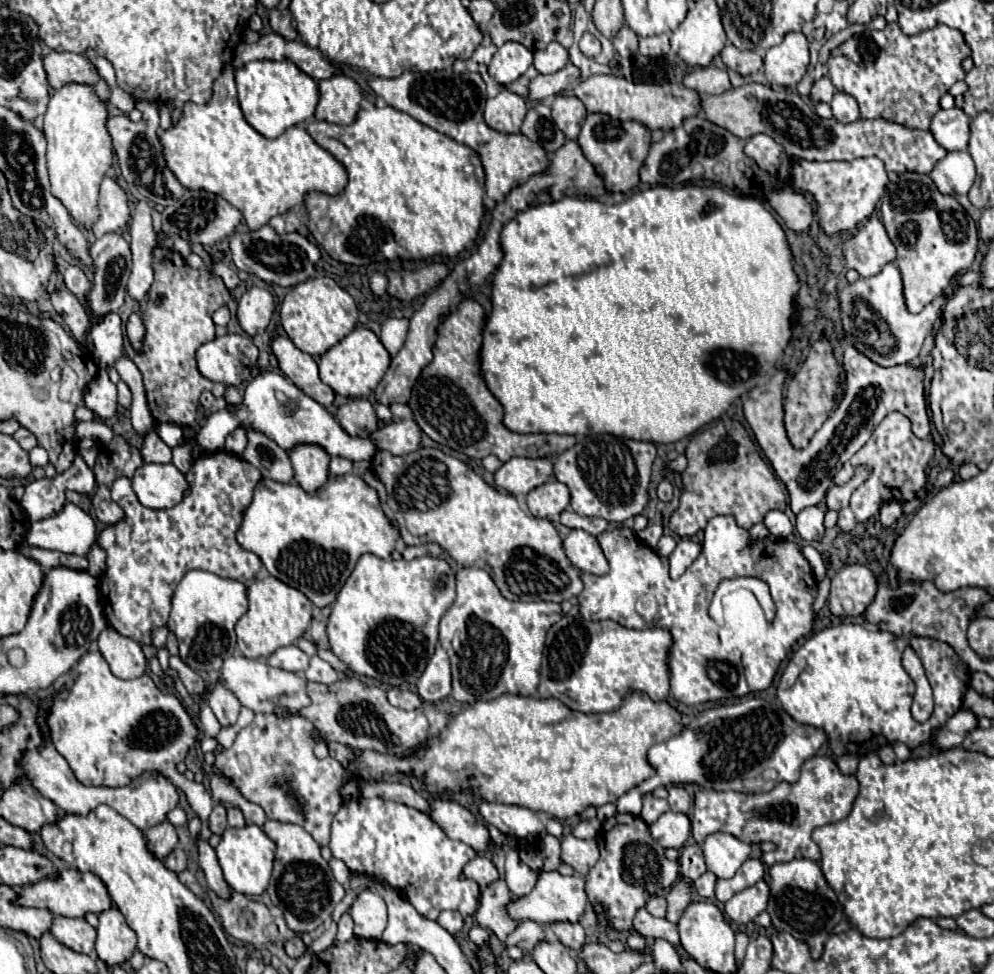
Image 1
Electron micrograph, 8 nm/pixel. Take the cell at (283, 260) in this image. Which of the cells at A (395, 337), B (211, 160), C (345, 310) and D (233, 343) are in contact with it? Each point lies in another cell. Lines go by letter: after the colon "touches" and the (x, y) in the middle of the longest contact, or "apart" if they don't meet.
A: apart
B: touches (257, 228)
C: touches (301, 282)
D: apart

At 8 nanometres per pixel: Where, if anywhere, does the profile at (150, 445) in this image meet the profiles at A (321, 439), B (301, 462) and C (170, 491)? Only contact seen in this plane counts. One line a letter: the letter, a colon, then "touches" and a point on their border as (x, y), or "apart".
A: touches (162, 440)
B: apart
C: touches (158, 462)

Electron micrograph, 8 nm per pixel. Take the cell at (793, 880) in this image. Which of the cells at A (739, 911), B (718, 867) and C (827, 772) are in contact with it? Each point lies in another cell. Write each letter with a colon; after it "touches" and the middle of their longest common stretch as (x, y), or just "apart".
A: touches (769, 896)
B: apart
C: touches (793, 859)

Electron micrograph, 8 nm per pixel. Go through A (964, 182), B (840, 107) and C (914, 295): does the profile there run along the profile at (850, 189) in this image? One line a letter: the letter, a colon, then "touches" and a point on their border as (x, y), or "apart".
A: apart
B: apart
C: touches (882, 194)

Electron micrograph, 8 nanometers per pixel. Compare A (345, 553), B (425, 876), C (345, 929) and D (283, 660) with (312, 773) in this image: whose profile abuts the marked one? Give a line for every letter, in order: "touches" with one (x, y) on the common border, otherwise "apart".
A: apart
B: touches (332, 821)
C: apart
D: apart

